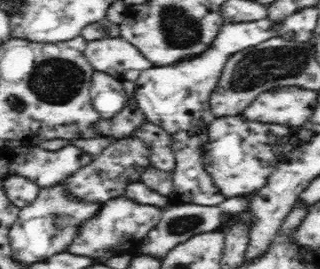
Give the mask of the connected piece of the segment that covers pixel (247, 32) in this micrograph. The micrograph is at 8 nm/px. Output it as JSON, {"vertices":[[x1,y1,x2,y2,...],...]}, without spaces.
{"vertices":[[267,18,256,22,226,24,220,28,218,38,215,38,206,52,172,66,148,68,143,70,135,80,134,98,140,110,147,116,148,121,161,126,172,137,172,150,176,163,172,173,173,190,167,196,170,205,186,204,186,202,217,205,226,200,212,181,212,177,206,173,205,165,202,163,207,126,217,117,211,113,210,95,218,88,218,79,232,54,278,37,280,32,280,24,276,26]]}

